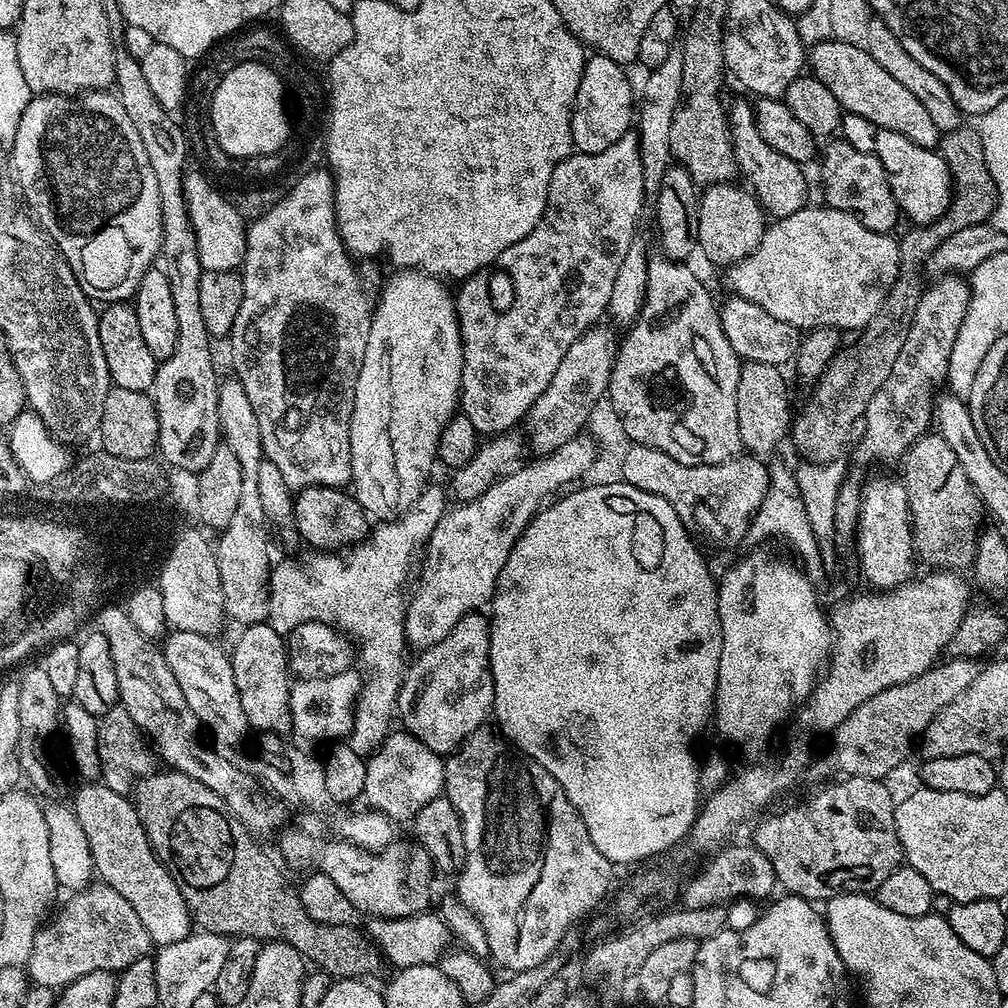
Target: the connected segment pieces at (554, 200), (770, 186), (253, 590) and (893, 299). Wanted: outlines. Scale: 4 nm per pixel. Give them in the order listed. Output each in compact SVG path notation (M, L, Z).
M628 131L622 138L618 138L618 142L614 142L614 146L606 146L606 150L601 152L573 151L572 155L566 157L562 162L558 162L558 166L554 166L554 174L550 178L548 201L538 226L534 226L534 230L530 230L530 234L526 234L526 238L522 238L522 242L514 242L514 246L507 248L498 261L499 267L504 267L505 274L512 279L512 305L505 312L495 312L487 304L488 288L486 285L472 285L472 282L464 282L459 285L460 292L458 288L454 299L456 314L460 317L460 337L464 339L464 365L460 379L458 408L462 416L464 412L465 418L472 423L474 431L485 432L485 437L488 438L513 431L517 427L515 424L519 420L521 423L527 417L528 411L532 409L532 404L542 394L542 390L546 390L546 386L550 386L550 378L554 378L554 370L558 370L558 362L562 362L566 350L570 350L572 343L599 321L596 319L600 315L603 317L607 313L610 290L614 290L614 278L618 274L618 269L622 267L622 261L626 258L626 250L630 250L632 241L637 239L636 223L640 220L640 211L643 210L644 203L646 203L646 197L644 195L642 158L640 157L640 138L635 131Z
M736 100L727 109L728 127L732 130L732 149L739 175L748 179L747 187L759 200L769 217L779 218L794 214L805 207L808 199L809 177L804 177L805 169L795 164L786 154L778 154L774 146L766 146L756 125L756 113L751 103Z
M235 378L221 379L218 394L218 418L223 443L238 458L238 466L244 471L242 482L242 502L238 502L238 510L234 510L234 518L230 518L230 526L220 533L220 544L215 545L218 574L222 578L222 598L224 614L229 621L239 626L262 624L268 619L270 602L268 601L268 577L274 567L272 552L268 549L268 532L270 525L262 510L262 502L258 498L256 471L264 461L264 451L260 445L260 427L258 418L254 418L254 406L250 406L250 398L246 398L246 390L242 390L242 382Z
M961 126L952 132L945 132L940 137L938 151L952 175L950 206L942 218L929 224L909 227L909 232L899 237L900 277L886 294L882 306L878 306L878 314L874 314L867 326L859 329L857 336L860 337L853 344L845 343L841 347L828 369L811 385L809 392L812 393L804 409L795 413L790 429L790 444L804 455L807 463L831 464L841 459L840 451L847 446L852 427L861 423L870 398L878 392L882 382L890 378L890 370L894 370L894 362L898 362L898 354L902 354L902 346L906 343L914 310L918 310L922 288L916 271L922 268L934 250L938 250L938 246L942 246L942 242L946 242L946 238L950 238L950 234L966 226L989 223L992 219L998 202L998 190L990 174L990 166L986 166L979 131L975 127Z

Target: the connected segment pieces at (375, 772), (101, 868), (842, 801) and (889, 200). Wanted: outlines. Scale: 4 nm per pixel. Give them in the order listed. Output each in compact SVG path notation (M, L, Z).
M407 730L389 732L380 749L367 757L367 762L363 799L368 800L369 809L381 812L394 822L411 821L426 802L443 793L445 757L430 750L426 742L414 738Z
M85 781L81 783L77 790L72 807L75 810L75 816L78 822L82 824L82 830L89 839L90 850L94 856L97 877L106 885L122 894L134 912L142 921L142 926L150 934L153 945L164 947L172 945L174 942L180 942L192 932L192 919L189 914L189 908L186 906L185 899L182 898L182 892L169 870L157 857L156 852L150 846L149 836L142 826L141 819L138 818L135 803L127 796L120 794L103 782Z
M853 776L832 782L808 801L800 800L773 816L768 816L756 828L754 847L762 850L774 866L777 885L785 893L801 896L803 900L827 902L845 892L872 894L896 868L901 867L904 851L896 829L896 805L889 786L882 780L854 778Z
M843 138L833 139L823 145L820 160L820 175L818 180L824 189L824 204L830 208L837 208L846 214L856 216L866 230L874 230L885 234L893 231L902 213L894 194L890 190L890 182L882 162L874 158L874 154L854 150Z

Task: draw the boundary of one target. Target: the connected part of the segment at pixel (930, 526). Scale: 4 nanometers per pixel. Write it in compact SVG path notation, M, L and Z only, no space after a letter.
M939 434L919 436L902 461L902 479L908 492L913 546L915 555L925 560L929 569L971 569L976 559L976 540L982 531L980 519L986 509L974 490L966 470L958 466L954 450L950 450L946 438Z

